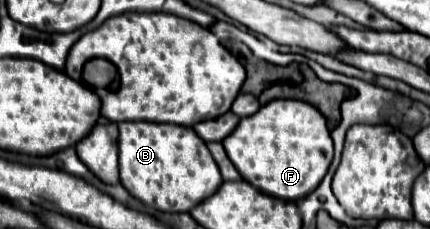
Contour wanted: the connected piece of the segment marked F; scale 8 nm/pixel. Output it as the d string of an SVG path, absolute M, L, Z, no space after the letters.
M271 100L257 114L241 118L223 146L243 180L269 196L293 202L319 186L333 160L333 140L323 114L301 100Z

